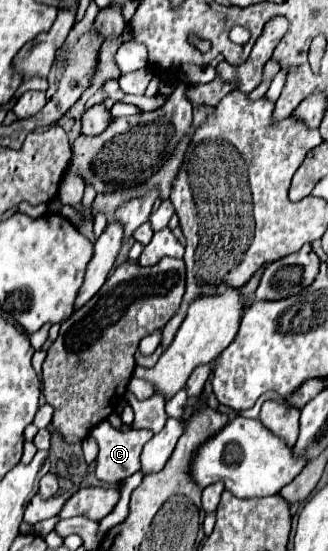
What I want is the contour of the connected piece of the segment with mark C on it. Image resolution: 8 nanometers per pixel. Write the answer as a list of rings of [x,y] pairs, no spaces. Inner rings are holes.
[[[107,420],[100,422],[91,431],[99,447],[96,477],[114,485],[140,471],[140,451],[152,435],[154,433],[148,429],[128,428],[121,432]]]

